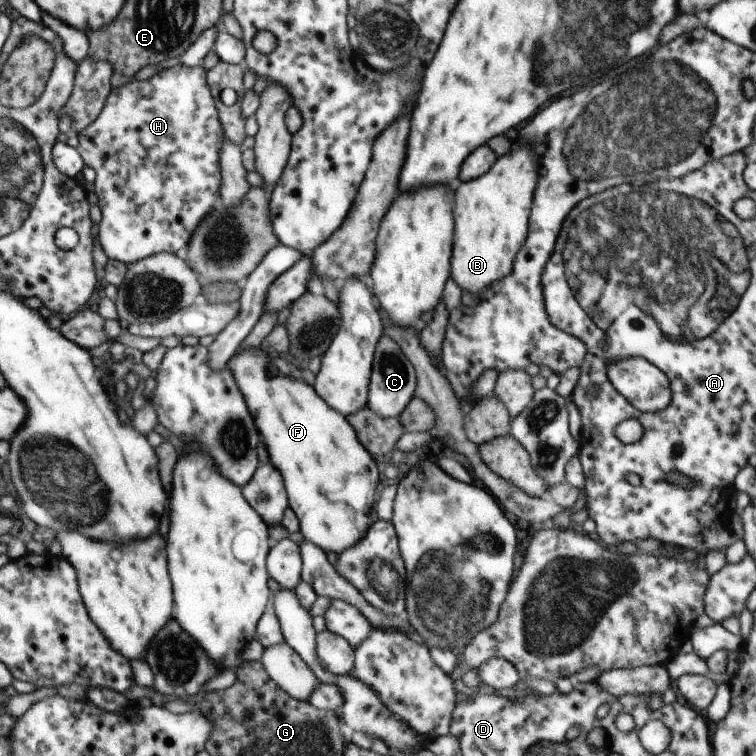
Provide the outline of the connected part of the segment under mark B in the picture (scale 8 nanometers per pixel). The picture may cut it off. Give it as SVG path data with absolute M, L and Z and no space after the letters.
M520 138L514 142L512 150L498 158L488 174L456 186L451 277L462 290L474 294L511 274L514 259L528 234L539 160L526 142Z

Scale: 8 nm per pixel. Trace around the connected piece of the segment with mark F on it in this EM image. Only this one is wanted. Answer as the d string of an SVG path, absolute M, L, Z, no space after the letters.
M259 347L238 349L229 360L227 367L243 394L248 410L260 426L262 440L270 454L270 460L280 471L287 492L289 507L300 521L300 532L306 541L328 552L339 554L355 545L365 535L371 524L370 510L378 494L376 486L380 482L380 472L373 456L362 446L353 426L341 412L330 408L312 385L300 382L290 375L271 375L269 357Z

